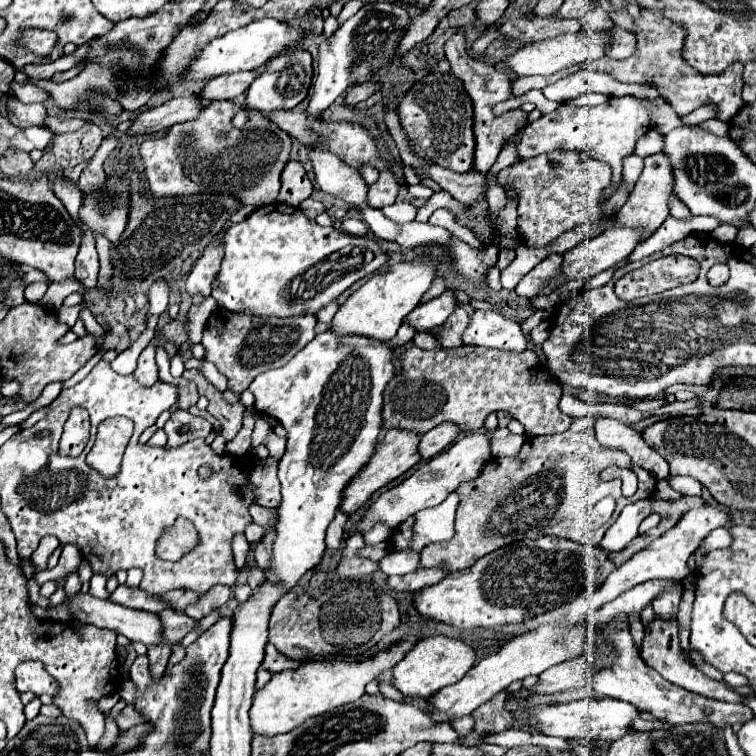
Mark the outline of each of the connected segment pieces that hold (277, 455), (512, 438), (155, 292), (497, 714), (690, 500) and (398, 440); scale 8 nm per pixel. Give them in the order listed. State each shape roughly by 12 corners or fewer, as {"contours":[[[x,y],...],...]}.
{"contours":[[[274,431],[267,437],[269,456],[279,461],[286,450],[286,438]],[[507,427],[491,435],[493,457],[509,457],[521,449],[525,435]],[[157,281],[149,289],[149,311],[161,315],[169,303],[169,287]],[[507,689],[473,711],[477,731],[495,733],[517,725],[505,709]],[[703,497],[663,501],[655,511],[665,515],[647,535],[653,539],[673,529],[691,507],[707,505]],[[385,431],[339,509],[357,511],[419,461],[413,431]]]}

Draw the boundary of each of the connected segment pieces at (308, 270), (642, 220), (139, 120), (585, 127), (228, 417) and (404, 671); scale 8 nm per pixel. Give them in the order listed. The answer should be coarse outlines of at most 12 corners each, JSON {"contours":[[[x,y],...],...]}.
{"contours":[[[283,203],[221,233],[219,307],[315,315],[385,253]],[[655,153],[615,225],[649,237],[675,197],[671,159]],[[199,93],[171,99],[135,117],[127,135],[153,135],[195,119]],[[651,101],[563,103],[531,123],[517,157],[579,149],[613,169],[651,129]],[[197,369],[183,373],[199,395],[209,399],[207,411],[221,423],[229,441],[243,423],[245,407],[229,405]],[[421,639],[393,667],[403,695],[429,697],[477,661],[461,639]]]}

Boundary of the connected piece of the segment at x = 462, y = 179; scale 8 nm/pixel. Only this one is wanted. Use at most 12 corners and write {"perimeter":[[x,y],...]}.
{"perimeter":[[439,165],[417,169],[461,203],[487,199],[487,177]]}

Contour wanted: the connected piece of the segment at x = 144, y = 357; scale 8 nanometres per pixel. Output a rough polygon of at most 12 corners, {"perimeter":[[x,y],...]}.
{"perimeter":[[151,343],[139,355],[135,377],[153,385],[159,379],[155,347]]}

